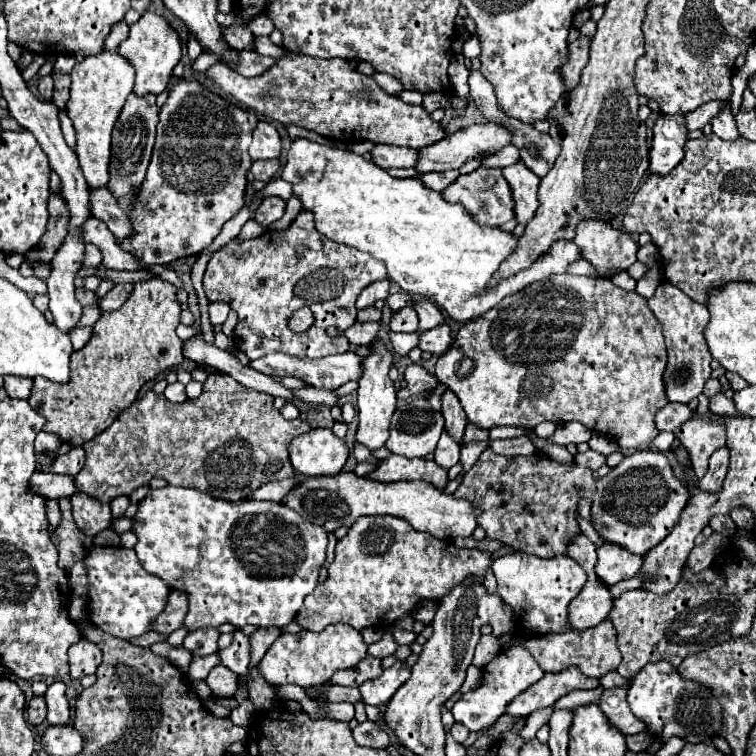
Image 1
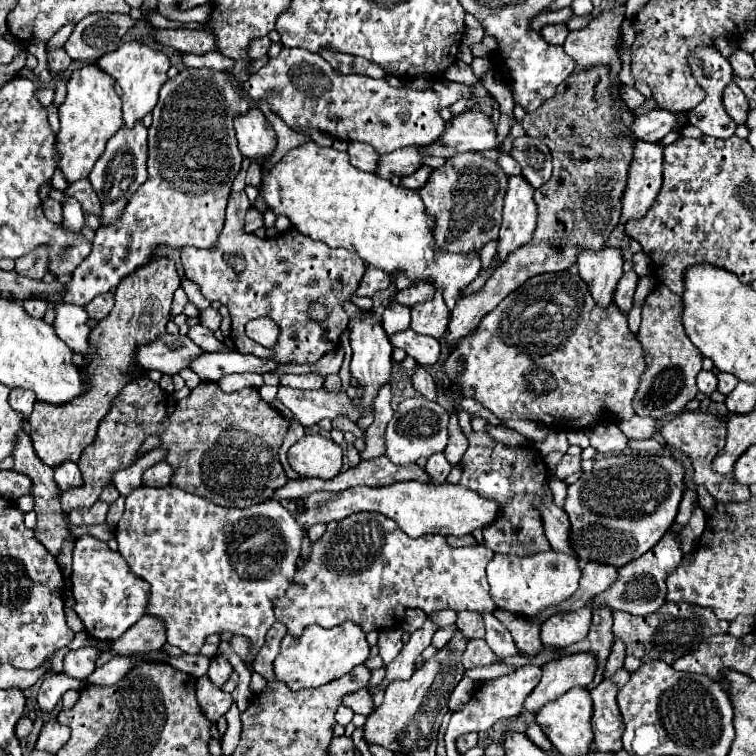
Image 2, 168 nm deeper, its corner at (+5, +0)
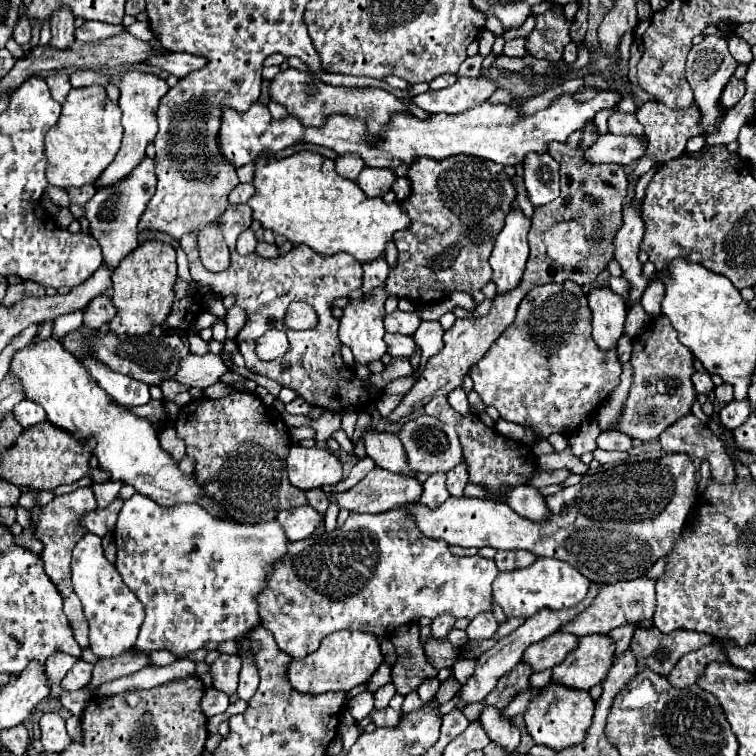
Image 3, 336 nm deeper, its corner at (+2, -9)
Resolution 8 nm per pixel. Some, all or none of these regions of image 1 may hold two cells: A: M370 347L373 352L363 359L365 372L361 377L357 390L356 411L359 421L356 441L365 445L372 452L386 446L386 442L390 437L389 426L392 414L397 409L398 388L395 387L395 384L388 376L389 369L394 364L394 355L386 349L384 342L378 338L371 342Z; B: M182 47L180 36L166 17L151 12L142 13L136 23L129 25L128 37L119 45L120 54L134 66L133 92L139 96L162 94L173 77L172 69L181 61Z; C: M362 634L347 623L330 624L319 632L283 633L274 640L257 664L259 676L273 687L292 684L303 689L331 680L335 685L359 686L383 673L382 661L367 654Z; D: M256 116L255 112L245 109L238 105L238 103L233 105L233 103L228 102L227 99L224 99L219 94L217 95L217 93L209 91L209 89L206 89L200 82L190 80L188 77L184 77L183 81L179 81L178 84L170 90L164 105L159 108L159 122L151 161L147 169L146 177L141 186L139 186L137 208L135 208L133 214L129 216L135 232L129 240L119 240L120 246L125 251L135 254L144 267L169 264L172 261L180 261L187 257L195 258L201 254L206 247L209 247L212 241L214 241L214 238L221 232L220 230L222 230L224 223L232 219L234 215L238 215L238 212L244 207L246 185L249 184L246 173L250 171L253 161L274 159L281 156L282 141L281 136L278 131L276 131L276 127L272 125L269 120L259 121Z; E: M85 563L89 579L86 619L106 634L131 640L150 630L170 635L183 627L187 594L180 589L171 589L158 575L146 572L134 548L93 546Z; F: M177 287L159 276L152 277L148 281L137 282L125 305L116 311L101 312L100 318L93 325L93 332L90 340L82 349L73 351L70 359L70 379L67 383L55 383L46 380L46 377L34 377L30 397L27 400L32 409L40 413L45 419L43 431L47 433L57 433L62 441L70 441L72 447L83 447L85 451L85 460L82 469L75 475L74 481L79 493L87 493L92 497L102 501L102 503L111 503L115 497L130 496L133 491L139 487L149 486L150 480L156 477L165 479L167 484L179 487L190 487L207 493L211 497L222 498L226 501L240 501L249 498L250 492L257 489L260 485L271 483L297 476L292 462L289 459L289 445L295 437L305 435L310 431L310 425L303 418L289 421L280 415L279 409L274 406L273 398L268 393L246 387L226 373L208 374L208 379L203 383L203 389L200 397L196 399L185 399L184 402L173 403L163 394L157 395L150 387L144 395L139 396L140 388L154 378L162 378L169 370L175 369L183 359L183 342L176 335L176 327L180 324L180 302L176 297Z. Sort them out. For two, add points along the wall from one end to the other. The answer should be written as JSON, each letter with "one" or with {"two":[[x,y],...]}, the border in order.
{"A":"one","B":"one","C":{"two":[[367,654],[356,664],[348,668],[339,668],[330,677],[331,679]]},"D":{"two":[[259,121],[253,128],[248,148],[249,156],[253,160]]},"E":{"two":[[171,589],[167,596],[165,607],[152,622],[153,629]]},"F":{"two":[[139,396],[106,428],[86,440],[80,446]]}}

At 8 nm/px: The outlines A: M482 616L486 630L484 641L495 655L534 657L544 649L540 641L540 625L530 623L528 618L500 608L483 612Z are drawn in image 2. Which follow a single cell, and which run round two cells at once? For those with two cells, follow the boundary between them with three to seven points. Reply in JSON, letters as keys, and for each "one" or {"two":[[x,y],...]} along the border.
{"A":{"two":[[492,612],[510,634],[518,653]]}}

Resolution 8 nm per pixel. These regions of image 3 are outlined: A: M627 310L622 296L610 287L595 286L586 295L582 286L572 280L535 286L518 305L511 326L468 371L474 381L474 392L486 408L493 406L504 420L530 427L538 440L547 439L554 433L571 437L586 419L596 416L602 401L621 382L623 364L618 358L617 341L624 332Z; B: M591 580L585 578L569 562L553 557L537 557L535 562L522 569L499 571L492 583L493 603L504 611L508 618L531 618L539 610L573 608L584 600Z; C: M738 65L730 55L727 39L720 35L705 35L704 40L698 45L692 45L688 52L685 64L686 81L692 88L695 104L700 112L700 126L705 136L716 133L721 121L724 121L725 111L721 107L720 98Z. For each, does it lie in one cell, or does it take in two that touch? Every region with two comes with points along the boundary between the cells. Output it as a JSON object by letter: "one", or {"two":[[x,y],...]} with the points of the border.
{"A":{"two":[[587,295],[587,306],[591,312],[592,340],[602,349],[616,349]]},"B":"one","C":"one"}

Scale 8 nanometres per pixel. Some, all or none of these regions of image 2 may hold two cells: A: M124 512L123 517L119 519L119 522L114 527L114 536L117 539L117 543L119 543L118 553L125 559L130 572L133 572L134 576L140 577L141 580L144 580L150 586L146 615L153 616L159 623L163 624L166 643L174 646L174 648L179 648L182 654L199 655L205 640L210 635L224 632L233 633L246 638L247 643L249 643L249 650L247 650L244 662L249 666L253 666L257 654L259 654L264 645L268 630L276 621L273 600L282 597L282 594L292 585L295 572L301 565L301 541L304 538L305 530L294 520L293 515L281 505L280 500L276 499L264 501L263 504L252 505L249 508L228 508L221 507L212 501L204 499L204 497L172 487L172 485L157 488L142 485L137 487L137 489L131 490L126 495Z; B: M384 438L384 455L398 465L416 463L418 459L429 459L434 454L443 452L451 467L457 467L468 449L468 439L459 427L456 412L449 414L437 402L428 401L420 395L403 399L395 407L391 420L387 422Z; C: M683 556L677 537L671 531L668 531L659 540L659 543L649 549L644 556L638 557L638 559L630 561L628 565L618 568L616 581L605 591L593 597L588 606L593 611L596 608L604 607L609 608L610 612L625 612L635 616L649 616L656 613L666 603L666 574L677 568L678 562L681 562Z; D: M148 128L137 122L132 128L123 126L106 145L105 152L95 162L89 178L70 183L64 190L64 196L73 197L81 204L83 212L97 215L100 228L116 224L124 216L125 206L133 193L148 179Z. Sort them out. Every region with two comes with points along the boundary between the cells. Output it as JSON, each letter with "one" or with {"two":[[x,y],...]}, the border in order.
{"A":"one","B":{"two":[[450,414],[447,423],[448,442],[443,451]]},"C":"one","D":{"two":[[89,178],[88,181],[100,206],[98,218]]}}

